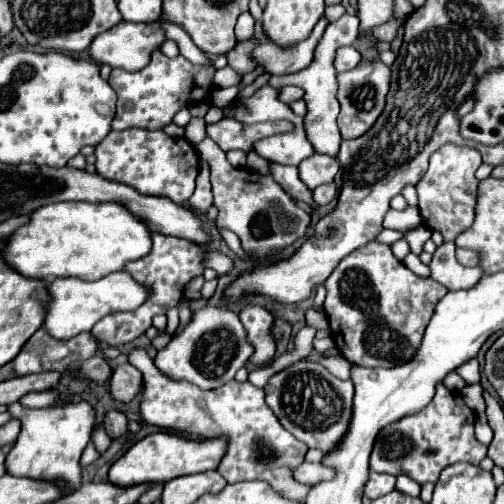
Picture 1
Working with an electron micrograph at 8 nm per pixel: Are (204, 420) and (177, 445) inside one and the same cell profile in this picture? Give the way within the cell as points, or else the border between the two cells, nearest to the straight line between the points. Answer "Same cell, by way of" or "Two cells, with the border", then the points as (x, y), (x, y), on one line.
Two cells, with the border (163, 430), (173, 431), (190, 439), (205, 439), (226, 435), (228, 438), (227, 451), (217, 471)

